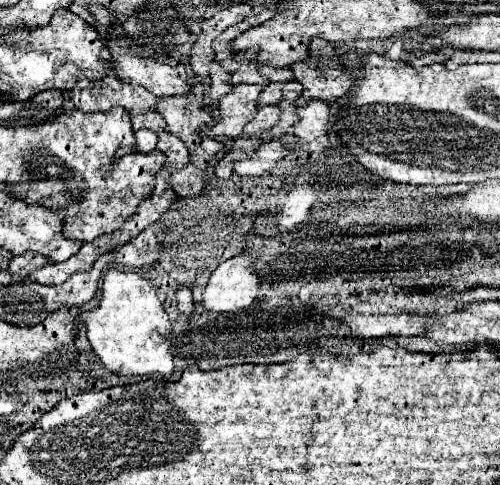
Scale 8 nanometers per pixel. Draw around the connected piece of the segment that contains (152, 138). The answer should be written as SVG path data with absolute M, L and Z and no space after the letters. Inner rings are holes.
M136 131L136 151L154 151L158 143L158 135L154 131Z

